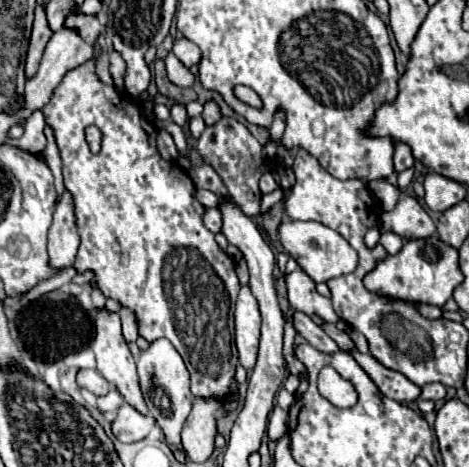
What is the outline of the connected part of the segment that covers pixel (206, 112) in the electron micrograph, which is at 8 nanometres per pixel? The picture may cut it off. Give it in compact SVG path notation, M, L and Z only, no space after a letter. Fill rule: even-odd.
M207 101L205 103L205 109L203 109L203 119L207 125L213 125L221 119L221 113L219 113L219 107L213 103L213 101Z

